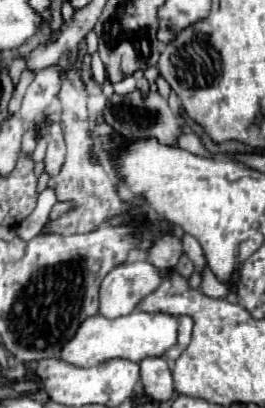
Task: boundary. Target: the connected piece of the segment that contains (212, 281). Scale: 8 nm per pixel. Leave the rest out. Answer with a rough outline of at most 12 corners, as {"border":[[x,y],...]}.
{"border":[[209,266],[201,272],[201,292],[227,298],[239,282],[239,268],[229,282],[219,280]]}

